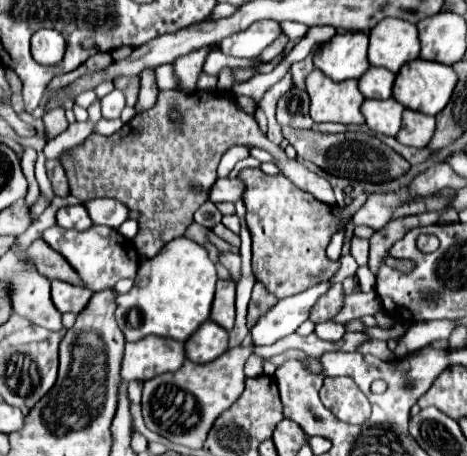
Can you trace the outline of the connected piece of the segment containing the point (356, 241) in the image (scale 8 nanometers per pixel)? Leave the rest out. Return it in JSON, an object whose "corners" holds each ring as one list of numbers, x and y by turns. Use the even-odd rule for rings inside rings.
{"corners":[[353,237,351,241,351,255,359,265,367,265,367,251,369,251,369,239]]}

